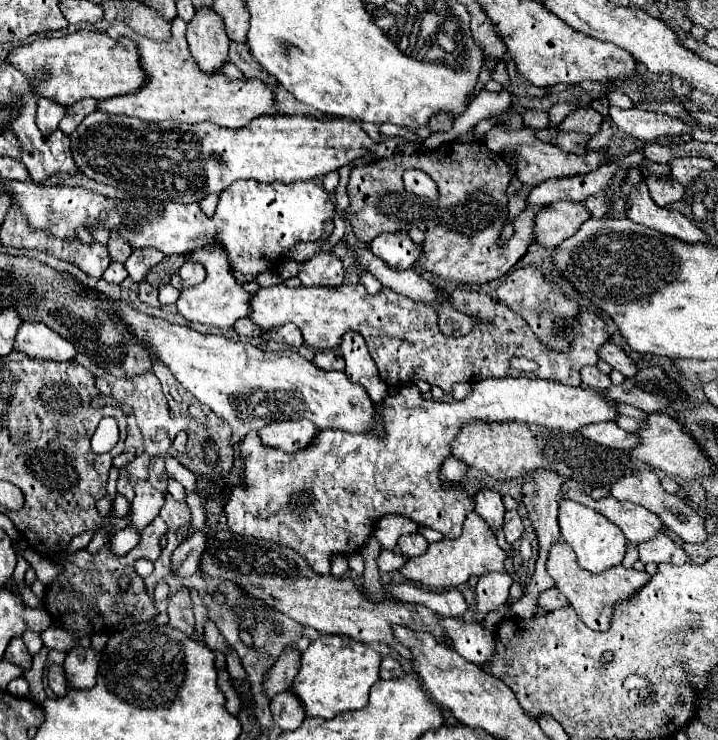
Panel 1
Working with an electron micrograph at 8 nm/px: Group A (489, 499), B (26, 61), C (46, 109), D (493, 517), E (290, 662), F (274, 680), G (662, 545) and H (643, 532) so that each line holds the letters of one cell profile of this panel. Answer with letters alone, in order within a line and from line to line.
A D
B
C
E F
G
H

